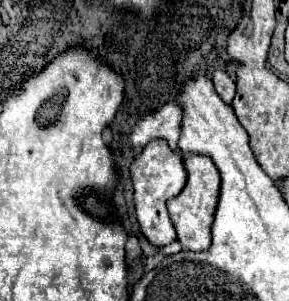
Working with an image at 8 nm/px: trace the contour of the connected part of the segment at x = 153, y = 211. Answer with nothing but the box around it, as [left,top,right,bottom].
[131,140,187,246]

